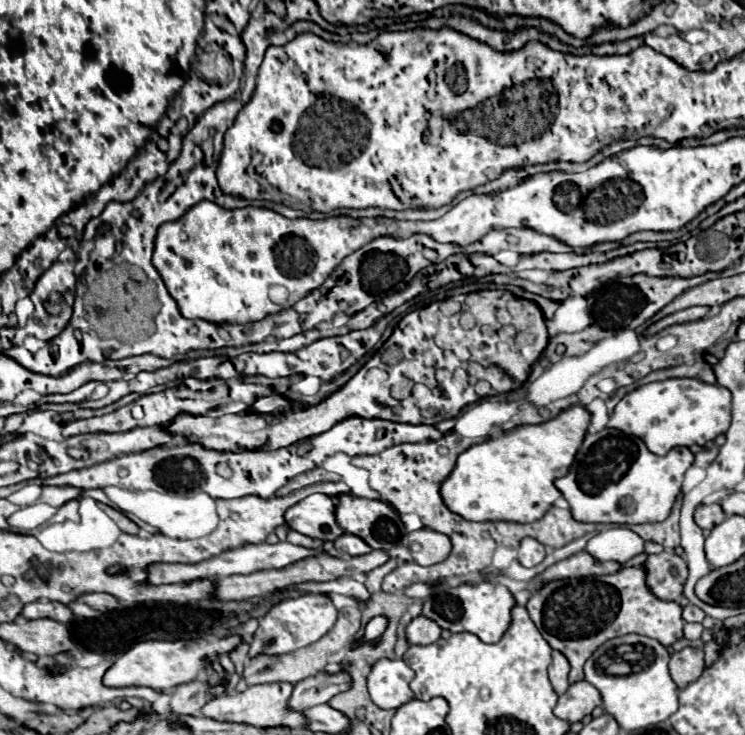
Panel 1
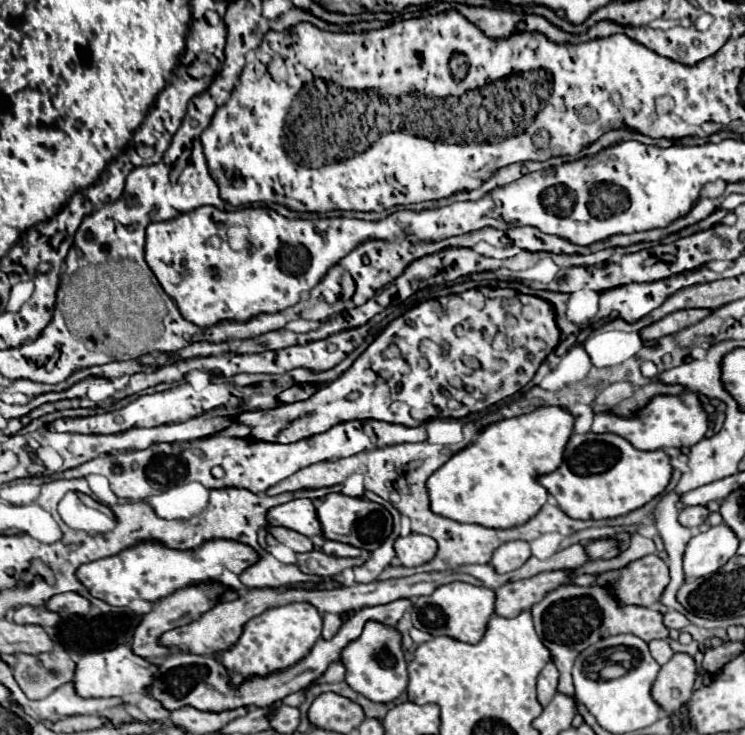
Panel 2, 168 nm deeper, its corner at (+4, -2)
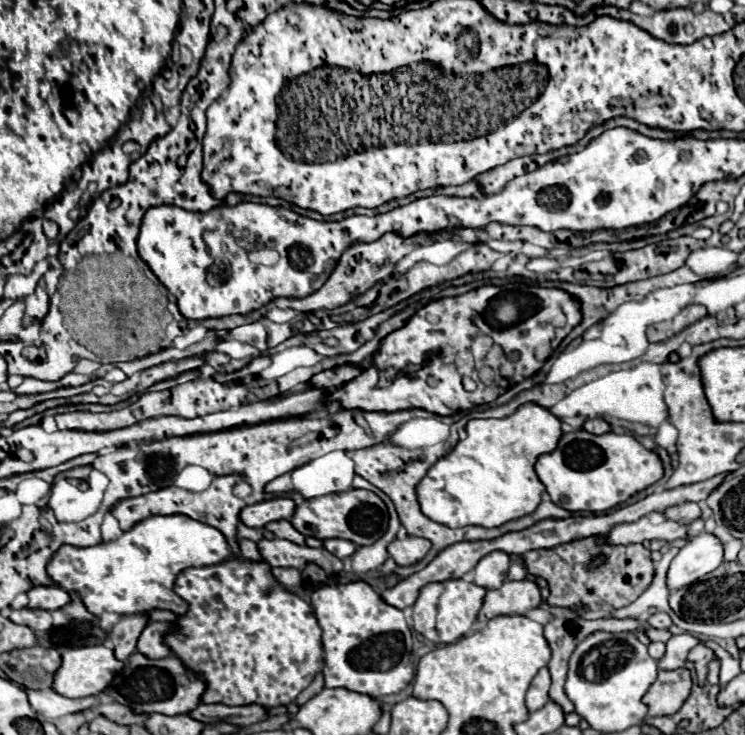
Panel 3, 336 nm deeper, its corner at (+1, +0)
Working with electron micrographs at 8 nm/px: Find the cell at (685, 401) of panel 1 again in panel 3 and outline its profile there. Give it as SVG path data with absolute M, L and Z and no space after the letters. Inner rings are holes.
M602 418L586 420L586 422L582 424L582 428L584 428L586 432L594 432L594 434L604 434L604 432L608 432L608 430L610 430L610 426L608 426Z

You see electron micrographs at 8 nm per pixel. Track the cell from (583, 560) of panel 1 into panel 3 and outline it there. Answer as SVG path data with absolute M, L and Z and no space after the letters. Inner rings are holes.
M506 580L502 588L494 592L486 592L484 604L478 612L478 622L488 622L496 616L512 616L512 614L528 614L540 606L540 590L532 580L512 582Z

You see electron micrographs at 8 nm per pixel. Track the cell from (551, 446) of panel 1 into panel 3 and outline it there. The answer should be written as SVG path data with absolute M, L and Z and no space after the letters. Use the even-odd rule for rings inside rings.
M522 404L514 414L498 420L470 420L466 424L466 438L460 440L452 452L440 458L416 486L416 496L422 514L450 528L462 528L470 524L496 528L504 522L528 516L538 508L544 494L542 482L534 476L534 460L540 454L552 452L560 436L560 420L538 404Z

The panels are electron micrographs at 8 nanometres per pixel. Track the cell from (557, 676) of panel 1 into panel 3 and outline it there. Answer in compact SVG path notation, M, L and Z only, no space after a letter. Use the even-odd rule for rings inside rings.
M540 668L538 674L532 678L532 684L526 694L528 712L536 712L550 700L548 690L550 690L550 672L548 672L548 668Z

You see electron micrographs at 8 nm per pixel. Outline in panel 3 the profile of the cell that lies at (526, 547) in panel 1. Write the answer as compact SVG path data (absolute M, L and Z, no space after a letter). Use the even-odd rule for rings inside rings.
M490 552L484 558L480 558L478 564L474 566L472 582L486 588L486 590L496 590L506 580L508 566L510 566L510 556L508 554Z

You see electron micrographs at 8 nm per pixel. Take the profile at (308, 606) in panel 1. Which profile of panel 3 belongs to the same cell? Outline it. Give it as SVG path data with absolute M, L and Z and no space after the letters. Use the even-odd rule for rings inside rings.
M230 556L220 564L186 568L174 582L174 592L188 602L188 610L176 616L172 630L164 636L164 644L180 658L184 668L196 672L206 682L202 704L246 706L260 704L264 708L286 706L312 682L324 668L322 630L312 606L300 596L288 592L274 576L270 564Z

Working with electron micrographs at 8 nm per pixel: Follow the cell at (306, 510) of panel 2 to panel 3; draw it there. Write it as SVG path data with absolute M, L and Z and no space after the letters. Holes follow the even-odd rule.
M272 498L242 508L240 520L250 528L264 528L272 520L290 520L294 514L294 502L290 498Z

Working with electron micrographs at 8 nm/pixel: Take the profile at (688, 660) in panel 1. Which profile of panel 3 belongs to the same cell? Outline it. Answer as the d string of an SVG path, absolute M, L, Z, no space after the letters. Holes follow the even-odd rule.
M686 668L660 670L642 702L648 706L648 716L670 716L678 712L692 688L692 678Z

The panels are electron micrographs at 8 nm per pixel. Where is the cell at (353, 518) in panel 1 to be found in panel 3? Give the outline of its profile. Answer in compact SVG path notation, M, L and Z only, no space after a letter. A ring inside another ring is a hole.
M346 490L346 492L338 492L338 494L326 494L326 496L318 496L318 498L300 498L300 496L292 496L296 502L296 510L294 516L290 518L290 524L304 536L314 536L320 540L326 538L344 538L354 542L356 546L370 546L374 544L388 526L388 512L384 514L384 502L368 490Z

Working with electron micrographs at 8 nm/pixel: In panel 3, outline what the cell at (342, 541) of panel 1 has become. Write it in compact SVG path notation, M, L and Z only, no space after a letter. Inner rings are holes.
M326 540L324 548L338 558L346 558L346 556L352 556L356 552L356 546L348 540Z

